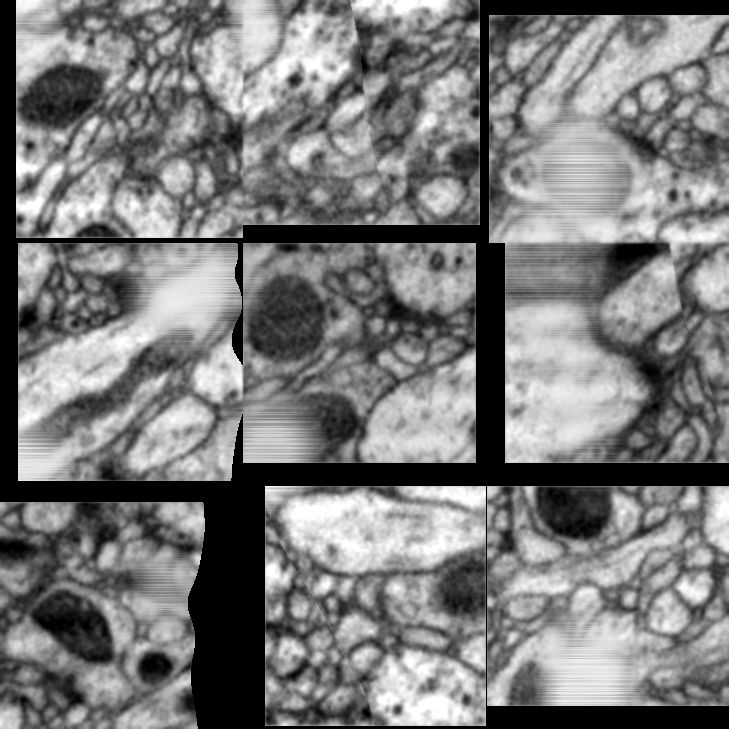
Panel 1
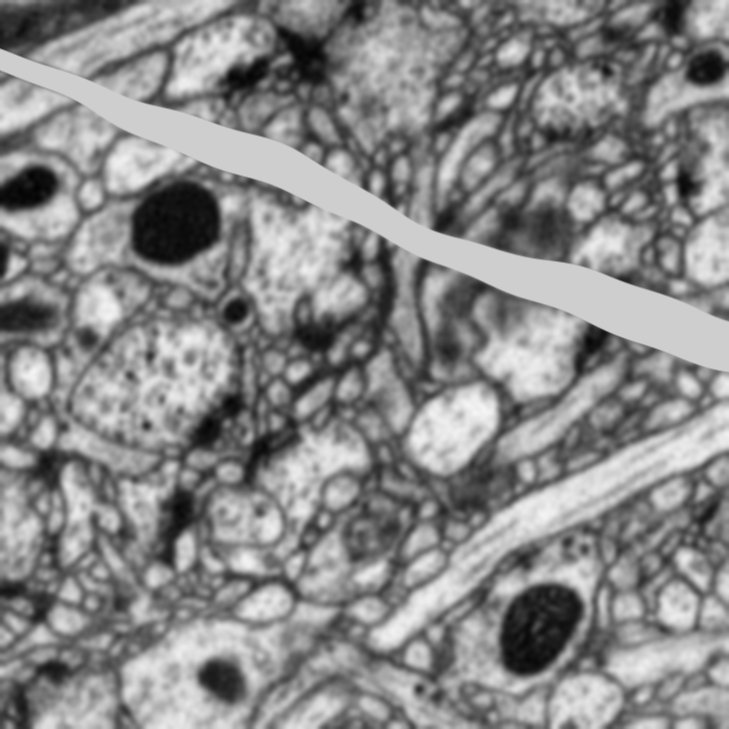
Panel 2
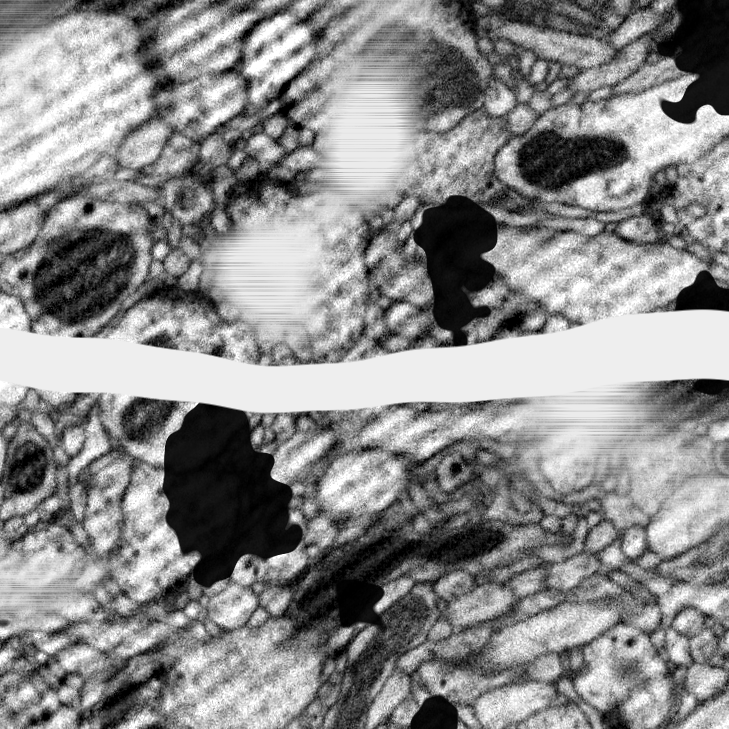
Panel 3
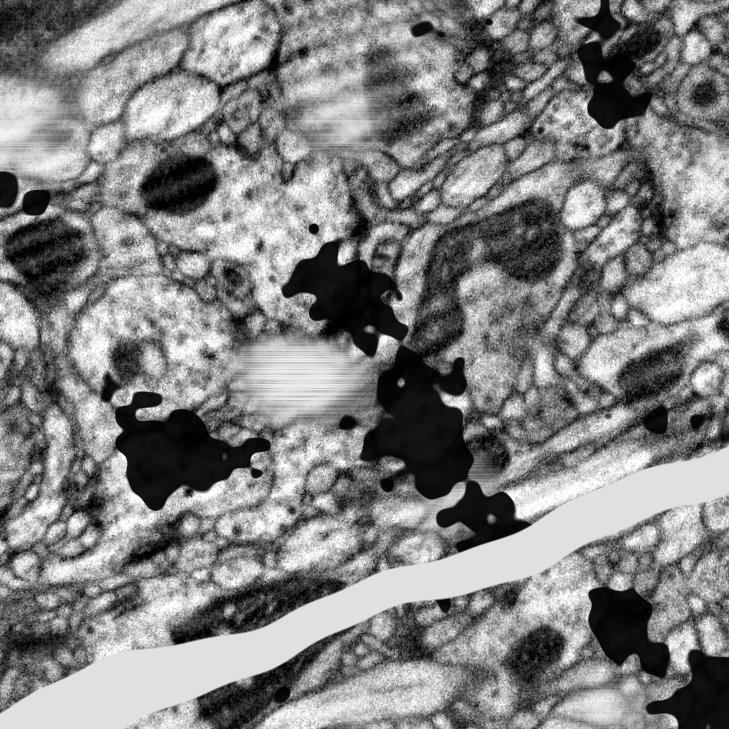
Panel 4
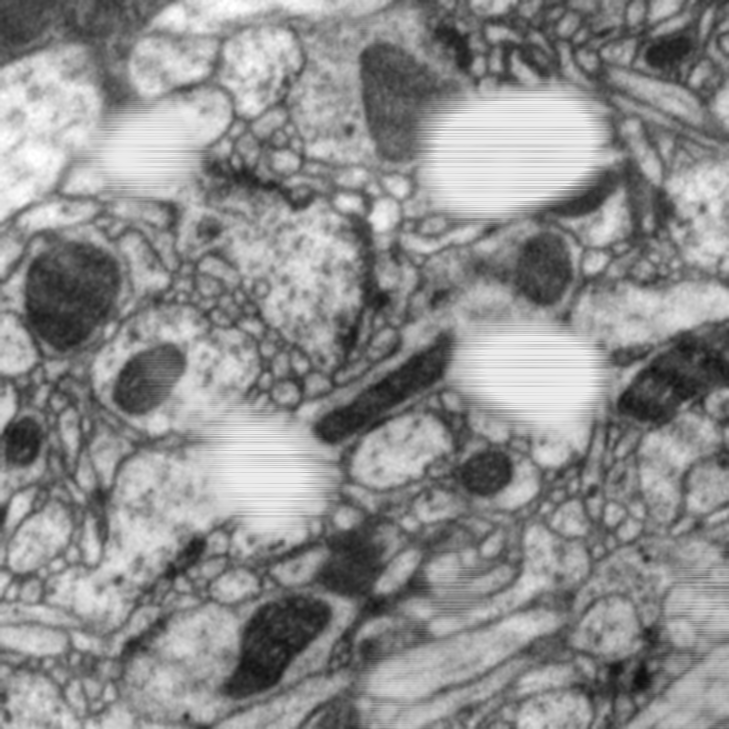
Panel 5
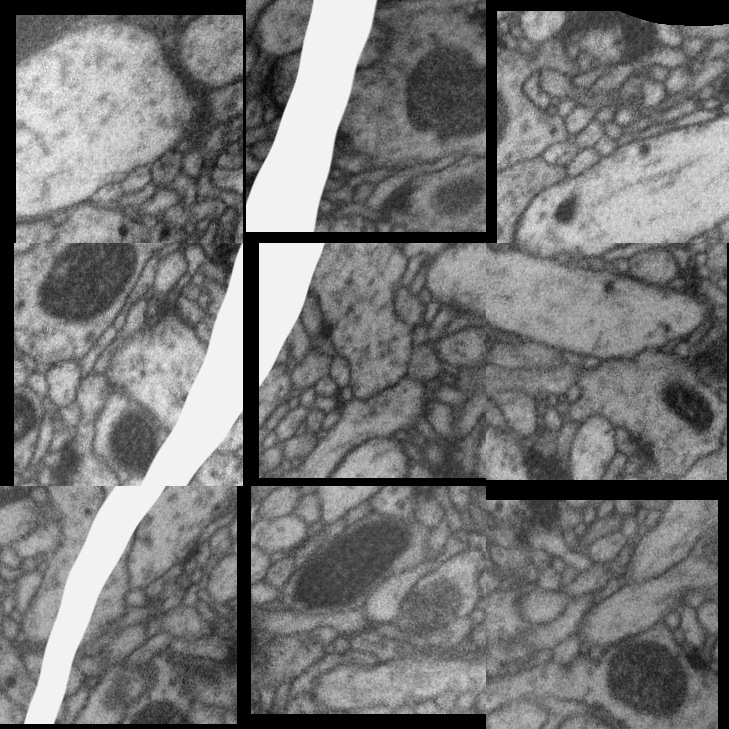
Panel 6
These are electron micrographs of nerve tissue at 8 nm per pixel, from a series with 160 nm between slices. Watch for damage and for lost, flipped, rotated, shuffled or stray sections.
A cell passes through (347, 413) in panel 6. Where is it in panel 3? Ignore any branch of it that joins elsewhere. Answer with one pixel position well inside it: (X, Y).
(366, 421)

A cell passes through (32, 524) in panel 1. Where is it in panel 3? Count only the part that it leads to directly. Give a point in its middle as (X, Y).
(640, 230)

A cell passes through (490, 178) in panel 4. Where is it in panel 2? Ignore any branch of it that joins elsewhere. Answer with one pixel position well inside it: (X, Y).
(476, 169)

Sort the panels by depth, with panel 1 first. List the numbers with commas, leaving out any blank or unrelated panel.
1, 6, 3, 5, 4, 2

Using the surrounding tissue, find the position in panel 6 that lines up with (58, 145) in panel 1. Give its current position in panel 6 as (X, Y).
(105, 310)

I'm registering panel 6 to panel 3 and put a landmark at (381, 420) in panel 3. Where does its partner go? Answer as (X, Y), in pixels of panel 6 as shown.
(417, 399)

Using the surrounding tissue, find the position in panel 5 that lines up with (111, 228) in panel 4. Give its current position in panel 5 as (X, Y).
(121, 251)

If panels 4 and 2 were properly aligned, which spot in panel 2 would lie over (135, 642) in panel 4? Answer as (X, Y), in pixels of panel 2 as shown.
(170, 684)

